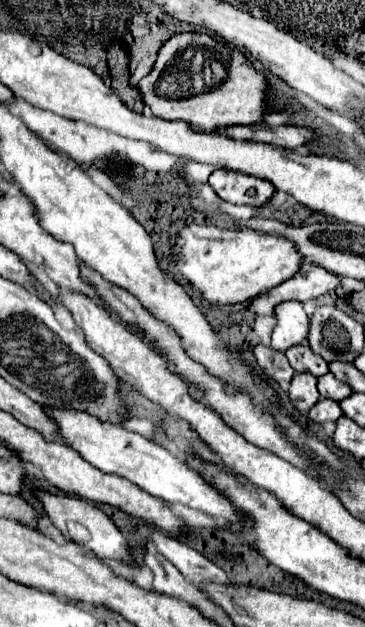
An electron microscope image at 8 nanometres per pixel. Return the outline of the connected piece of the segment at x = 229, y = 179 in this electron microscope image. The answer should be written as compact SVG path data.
M214 170L208 178L208 184L222 200L232 204L264 206L274 194L274 186L270 182L230 170Z

